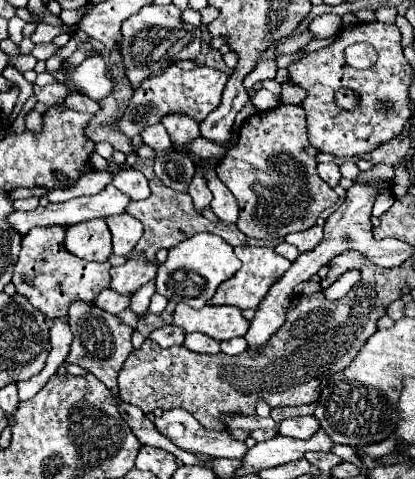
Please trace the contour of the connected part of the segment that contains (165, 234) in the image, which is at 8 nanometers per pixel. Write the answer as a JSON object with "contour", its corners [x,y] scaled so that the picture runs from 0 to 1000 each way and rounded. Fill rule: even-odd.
{"contour":[[[376,370],[373,376],[376,380],[371,380],[371,376],[361,378],[366,386],[359,388],[366,399],[357,415],[347,415],[347,420],[318,420],[318,424],[304,432],[304,445],[313,445],[318,453],[337,457],[342,470],[347,470],[347,491],[342,491],[342,499],[333,503],[333,511],[318,520],[313,537],[318,537],[323,528],[342,528],[342,532],[352,537],[352,545],[381,553],[376,528],[381,528],[386,520],[410,520],[410,516],[429,511],[434,503],[458,499],[463,491],[487,486],[487,482],[516,486],[516,491],[535,495],[535,499],[540,499],[549,511],[559,511],[559,516],[573,516],[573,511],[588,511],[588,507],[593,507],[588,486],[573,482],[569,470],[549,470],[549,466],[525,466],[525,470],[520,470],[520,466],[501,461],[496,453],[467,445],[463,411],[458,411],[453,403],[429,403],[429,399],[405,395],[400,386],[390,386],[390,380]]]}

